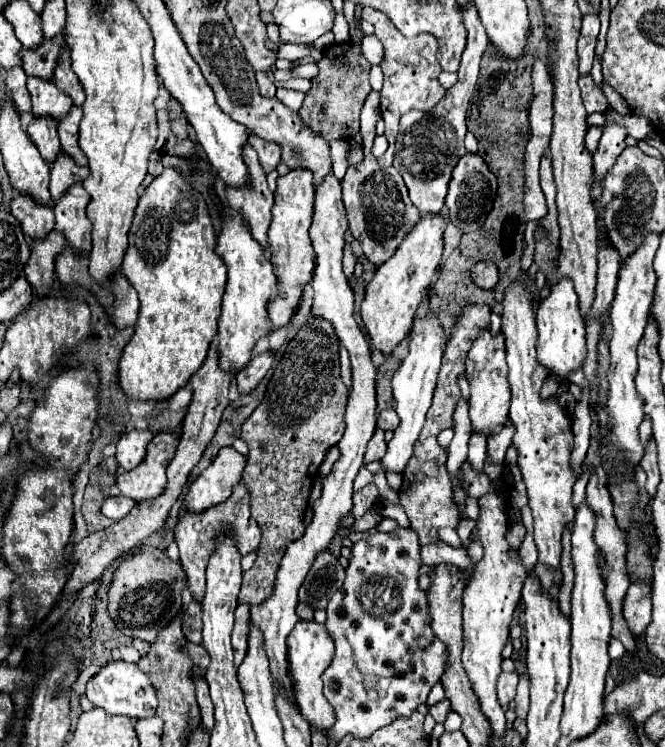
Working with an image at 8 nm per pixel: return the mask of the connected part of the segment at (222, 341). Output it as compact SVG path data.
M223 211L225 223L217 239L217 253L229 267L229 279L223 295L223 313L219 319L219 367L223 371L243 371L249 361L253 347L269 335L269 313L267 303L277 291L277 279L273 275L273 265L261 251L261 245L249 235L245 221L233 213Z

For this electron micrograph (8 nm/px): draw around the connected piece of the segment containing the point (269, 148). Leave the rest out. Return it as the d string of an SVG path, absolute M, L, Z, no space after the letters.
M251 133L251 135L249 135L249 145L257 151L259 161L261 161L261 165L263 165L265 173L271 173L271 171L279 165L279 161L281 161L281 147L279 147L277 143L265 141L265 139L261 139L259 135Z

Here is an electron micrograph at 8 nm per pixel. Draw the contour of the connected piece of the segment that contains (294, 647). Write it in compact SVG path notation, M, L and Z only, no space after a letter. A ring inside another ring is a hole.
M299 621L287 637L287 659L289 659L289 679L291 679L295 701L301 709L301 713L319 731L331 729L335 723L335 711L325 701L323 681L321 681L323 671L333 661L333 641L331 641L325 625L319 625L315 621Z

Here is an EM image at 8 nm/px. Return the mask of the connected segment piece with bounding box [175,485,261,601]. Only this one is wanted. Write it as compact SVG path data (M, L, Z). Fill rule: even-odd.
M237 485L233 489L233 495L227 499L227 505L215 505L215 507L201 511L201 513L191 513L191 511L183 509L179 515L179 523L175 527L175 543L179 545L181 565L187 573L187 579L189 579L189 591L193 593L193 597L197 601L201 601L201 595L205 595L207 563L209 563L209 557L213 555L217 539L221 535L233 535L235 547L239 549L241 557L245 557L247 553L251 553L259 547L261 529L249 513L249 491L245 489L245 485Z

